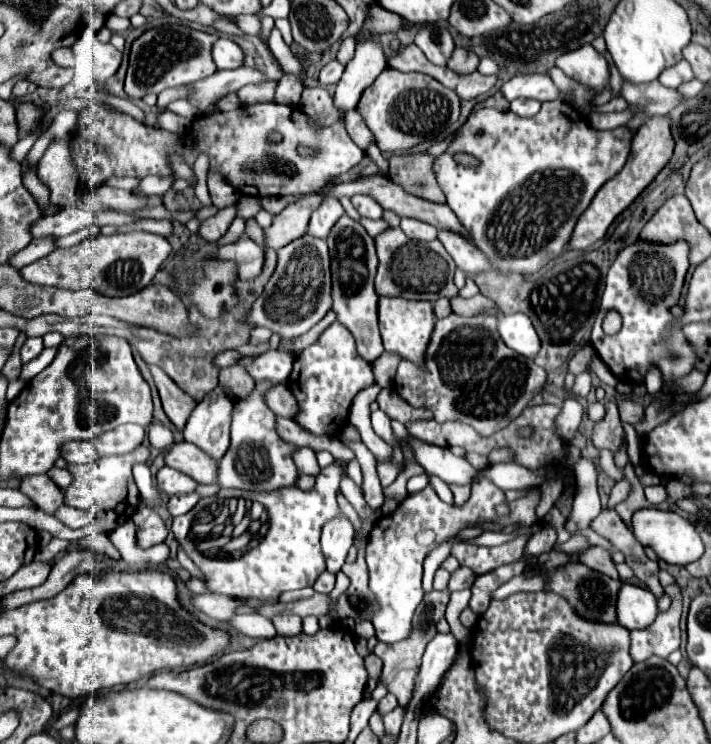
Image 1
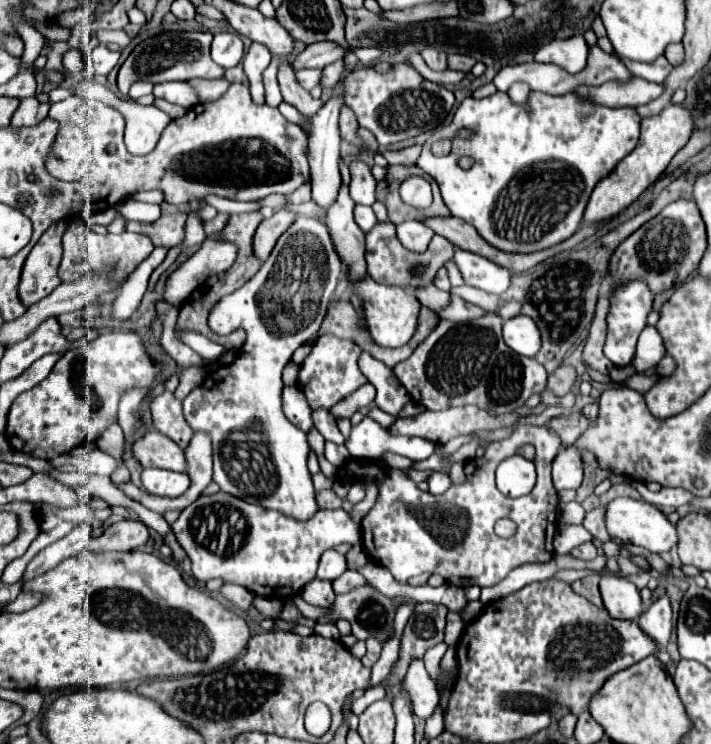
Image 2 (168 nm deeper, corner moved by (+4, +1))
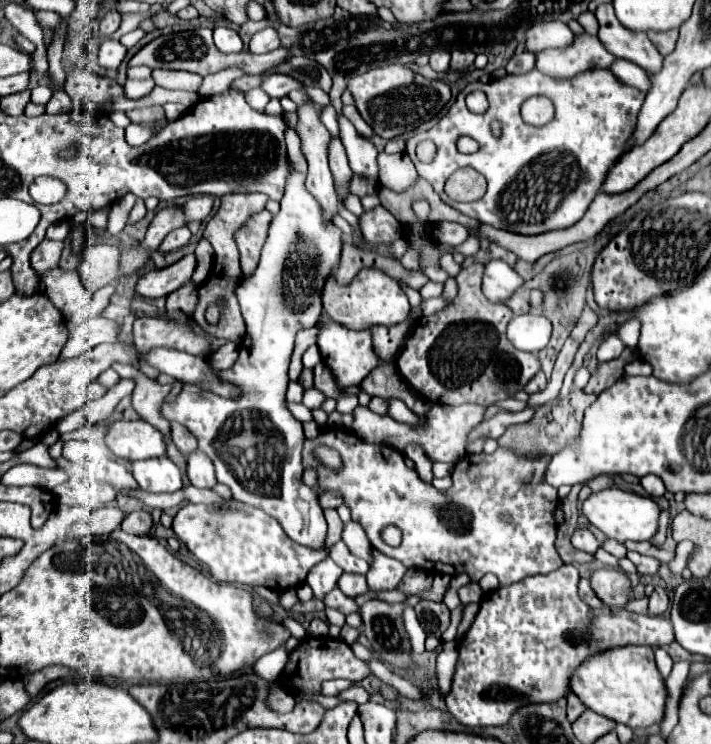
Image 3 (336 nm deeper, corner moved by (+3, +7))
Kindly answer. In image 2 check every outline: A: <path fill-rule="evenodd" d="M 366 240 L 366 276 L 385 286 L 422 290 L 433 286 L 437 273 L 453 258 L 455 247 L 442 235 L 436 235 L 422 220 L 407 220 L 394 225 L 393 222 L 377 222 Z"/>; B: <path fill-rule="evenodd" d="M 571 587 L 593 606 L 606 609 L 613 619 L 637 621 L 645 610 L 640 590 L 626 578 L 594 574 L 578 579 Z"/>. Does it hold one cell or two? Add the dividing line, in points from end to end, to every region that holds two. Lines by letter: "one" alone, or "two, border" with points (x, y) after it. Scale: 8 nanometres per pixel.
A: two, border (396, 226), (398, 240), (410, 250), (417, 252), (426, 248), (435, 233)
B: two, border (601, 577), (598, 586), (604, 607)

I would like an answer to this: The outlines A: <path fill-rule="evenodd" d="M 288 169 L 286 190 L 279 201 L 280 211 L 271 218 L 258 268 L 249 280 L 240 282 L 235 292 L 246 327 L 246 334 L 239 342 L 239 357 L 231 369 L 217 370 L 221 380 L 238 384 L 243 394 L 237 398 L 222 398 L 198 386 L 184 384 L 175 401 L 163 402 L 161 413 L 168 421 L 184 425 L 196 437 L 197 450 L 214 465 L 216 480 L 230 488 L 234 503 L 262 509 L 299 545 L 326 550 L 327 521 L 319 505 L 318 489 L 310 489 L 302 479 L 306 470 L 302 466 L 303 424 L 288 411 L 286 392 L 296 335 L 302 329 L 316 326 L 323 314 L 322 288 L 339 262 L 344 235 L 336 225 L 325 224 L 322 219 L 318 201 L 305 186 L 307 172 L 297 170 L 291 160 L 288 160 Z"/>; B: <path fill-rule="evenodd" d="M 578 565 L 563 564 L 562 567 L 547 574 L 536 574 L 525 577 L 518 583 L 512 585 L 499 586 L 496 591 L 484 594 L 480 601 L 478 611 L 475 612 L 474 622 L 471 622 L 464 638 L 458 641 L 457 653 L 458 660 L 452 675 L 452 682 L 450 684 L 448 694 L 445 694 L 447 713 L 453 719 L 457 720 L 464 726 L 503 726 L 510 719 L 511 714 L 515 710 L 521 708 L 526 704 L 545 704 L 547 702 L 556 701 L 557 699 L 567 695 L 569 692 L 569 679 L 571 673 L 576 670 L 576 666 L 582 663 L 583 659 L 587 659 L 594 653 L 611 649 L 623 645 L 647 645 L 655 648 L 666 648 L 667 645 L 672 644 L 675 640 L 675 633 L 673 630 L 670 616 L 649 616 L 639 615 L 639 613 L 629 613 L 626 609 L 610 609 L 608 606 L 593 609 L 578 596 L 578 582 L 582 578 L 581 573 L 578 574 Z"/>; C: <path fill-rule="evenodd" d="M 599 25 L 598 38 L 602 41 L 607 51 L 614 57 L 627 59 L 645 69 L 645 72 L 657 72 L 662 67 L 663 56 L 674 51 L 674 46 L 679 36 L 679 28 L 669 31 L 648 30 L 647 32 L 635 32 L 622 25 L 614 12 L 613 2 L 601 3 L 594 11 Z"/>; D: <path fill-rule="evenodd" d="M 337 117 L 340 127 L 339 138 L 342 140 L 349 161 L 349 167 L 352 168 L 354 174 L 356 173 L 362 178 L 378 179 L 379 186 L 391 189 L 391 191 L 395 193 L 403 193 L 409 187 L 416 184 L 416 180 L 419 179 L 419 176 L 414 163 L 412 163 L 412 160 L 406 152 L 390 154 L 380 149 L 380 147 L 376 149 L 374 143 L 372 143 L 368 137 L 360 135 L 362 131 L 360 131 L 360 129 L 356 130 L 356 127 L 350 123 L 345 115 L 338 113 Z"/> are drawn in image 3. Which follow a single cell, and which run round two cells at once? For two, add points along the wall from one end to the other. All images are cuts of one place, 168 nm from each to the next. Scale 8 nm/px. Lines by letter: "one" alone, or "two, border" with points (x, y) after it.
A: one
B: one
C: two, border (647, 32), (646, 34), (651, 43), (663, 55)
D: two, border (380, 149), (376, 155), (378, 178)

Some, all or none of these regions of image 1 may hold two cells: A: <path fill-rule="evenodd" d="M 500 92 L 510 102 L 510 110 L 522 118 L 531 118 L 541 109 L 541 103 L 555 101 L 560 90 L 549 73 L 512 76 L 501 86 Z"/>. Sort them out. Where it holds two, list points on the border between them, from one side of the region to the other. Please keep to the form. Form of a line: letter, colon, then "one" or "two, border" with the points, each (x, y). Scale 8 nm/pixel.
A: two, border (510, 102), (519, 96), (534, 98), (542, 102)

